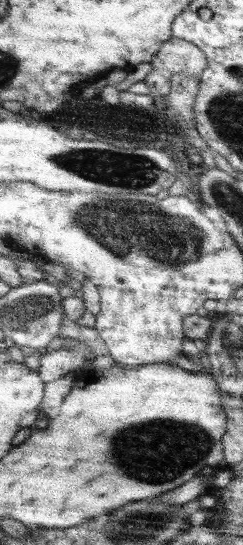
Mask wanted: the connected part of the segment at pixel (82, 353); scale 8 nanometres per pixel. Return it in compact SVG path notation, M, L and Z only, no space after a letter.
M65 347L51 350L42 355L38 372L43 381L51 383L80 369L87 358L87 350L84 347L78 350L67 350Z

